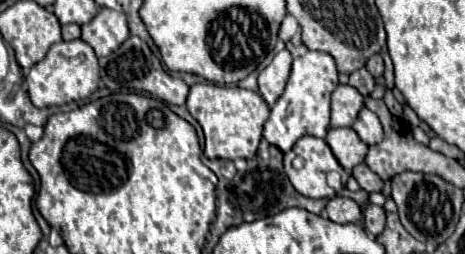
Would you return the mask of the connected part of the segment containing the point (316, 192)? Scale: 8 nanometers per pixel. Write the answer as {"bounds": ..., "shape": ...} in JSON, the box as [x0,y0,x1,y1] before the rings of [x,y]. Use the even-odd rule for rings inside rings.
{"bounds":[285,136,349,198],"shape":[[[303,136],[301,140],[295,142],[289,154],[285,154],[285,174],[293,188],[307,196],[307,198],[333,198],[335,190],[329,188],[325,176],[331,170],[337,170],[343,176],[343,184],[347,184],[349,174],[341,168],[337,158],[333,156],[331,148],[327,146],[325,140],[313,138],[313,136]],[[295,156],[301,156],[305,160],[305,166],[301,170],[295,170],[291,166],[291,160]]]}

